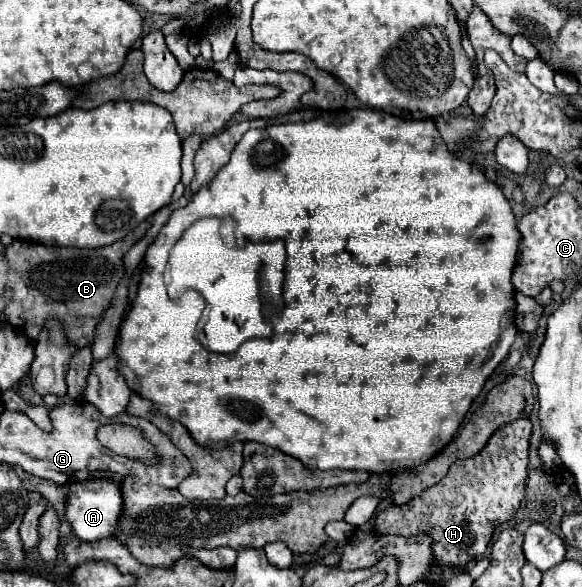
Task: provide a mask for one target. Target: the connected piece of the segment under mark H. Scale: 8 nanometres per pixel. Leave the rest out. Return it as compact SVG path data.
M517 419L497 429L487 445L469 459L457 459L447 475L433 487L421 491L407 505L387 505L381 509L373 523L373 533L381 535L429 535L433 539L433 571L445 565L469 569L469 563L485 555L497 525L509 521L525 495L527 455L529 455L531 421Z

